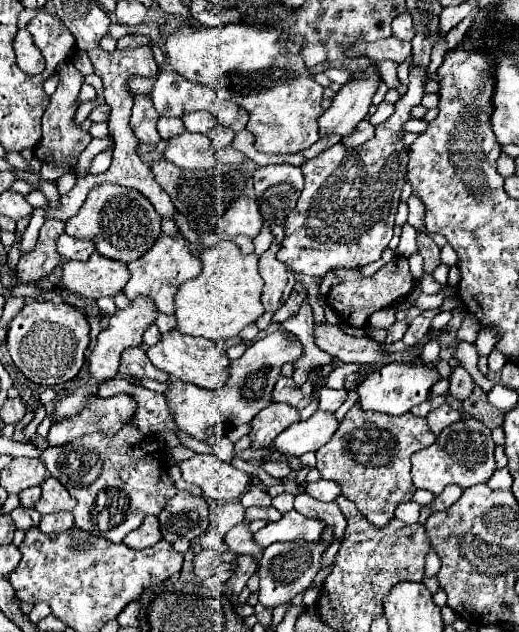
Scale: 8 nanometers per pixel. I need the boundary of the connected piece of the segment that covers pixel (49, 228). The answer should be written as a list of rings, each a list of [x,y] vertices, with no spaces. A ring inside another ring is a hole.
[[[47,220],[41,226],[35,250],[25,252],[19,258],[17,270],[19,270],[21,282],[39,280],[39,278],[49,276],[53,272],[53,268],[61,260],[61,256],[55,250],[55,242],[63,232],[65,232],[65,222],[61,222],[61,220]]]

